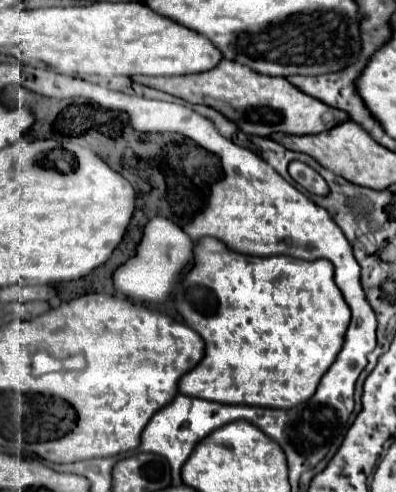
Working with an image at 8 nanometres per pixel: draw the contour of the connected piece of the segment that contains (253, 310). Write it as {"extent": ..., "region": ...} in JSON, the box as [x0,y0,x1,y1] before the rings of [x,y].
{"extent":[173,237,351,409],"region":[[[203,237],[195,245],[195,263],[187,271],[187,275],[183,275],[183,281],[179,283],[179,291],[175,291],[175,299],[173,301],[175,301],[177,311],[187,321],[187,325],[191,329],[195,329],[203,337],[203,341],[205,341],[205,355],[199,361],[199,365],[195,365],[189,373],[185,373],[181,377],[181,381],[179,381],[179,393],[189,395],[189,397],[207,399],[207,401],[217,401],[217,403],[229,403],[229,405],[257,405],[257,407],[291,409],[291,407],[299,405],[299,403],[307,401],[315,393],[321,377],[327,373],[327,369],[337,359],[337,355],[339,355],[339,351],[343,347],[345,331],[347,331],[349,321],[351,321],[351,309],[345,303],[339,287],[333,281],[333,265],[327,259],[303,261],[303,259],[293,259],[293,257],[285,257],[285,255],[251,257],[251,255],[243,255],[243,253],[237,253],[237,251],[227,249],[223,241],[213,239],[213,237]]]}

